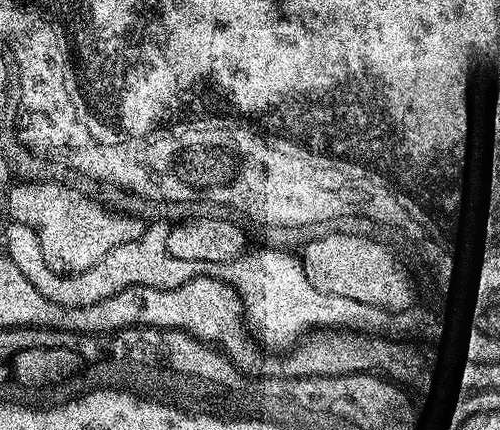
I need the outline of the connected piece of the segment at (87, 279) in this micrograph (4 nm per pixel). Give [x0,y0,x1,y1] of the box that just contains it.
[18,225,310,351]

